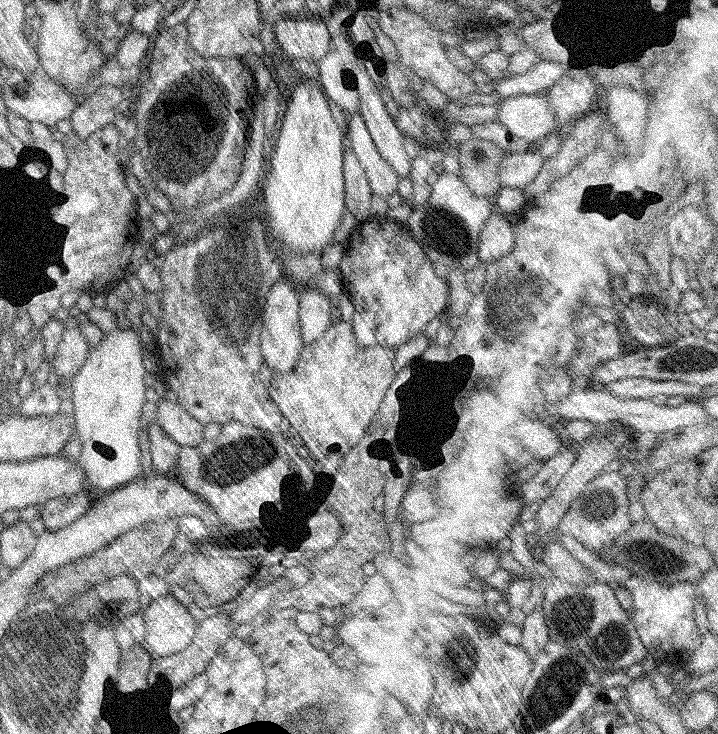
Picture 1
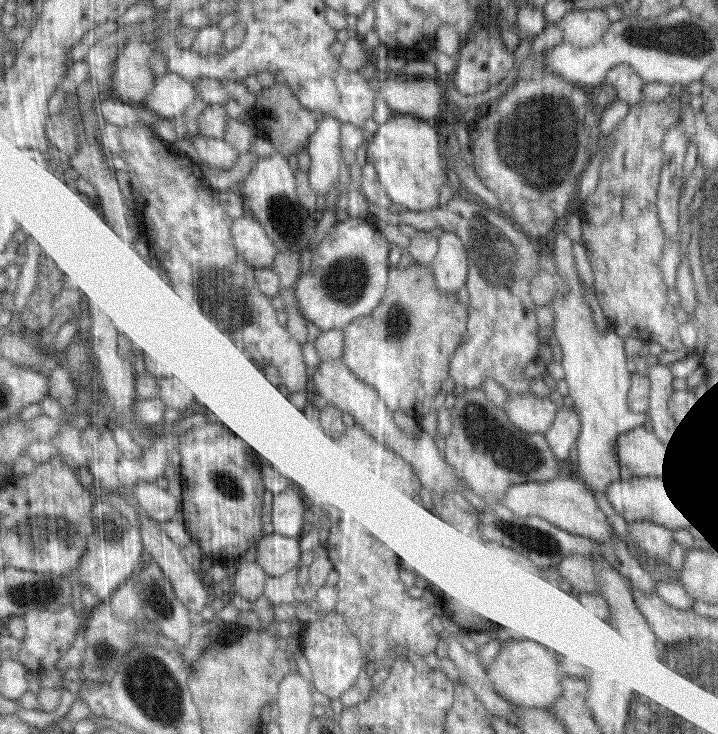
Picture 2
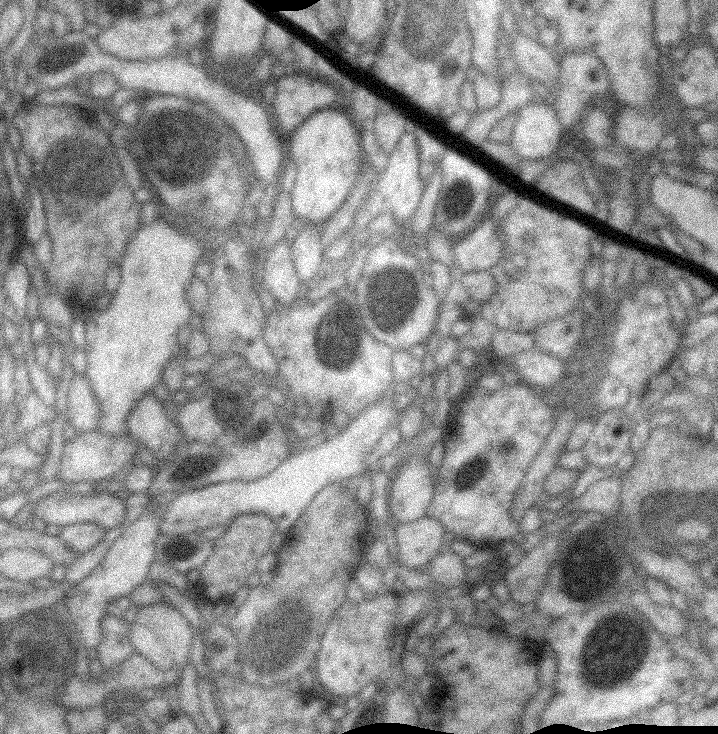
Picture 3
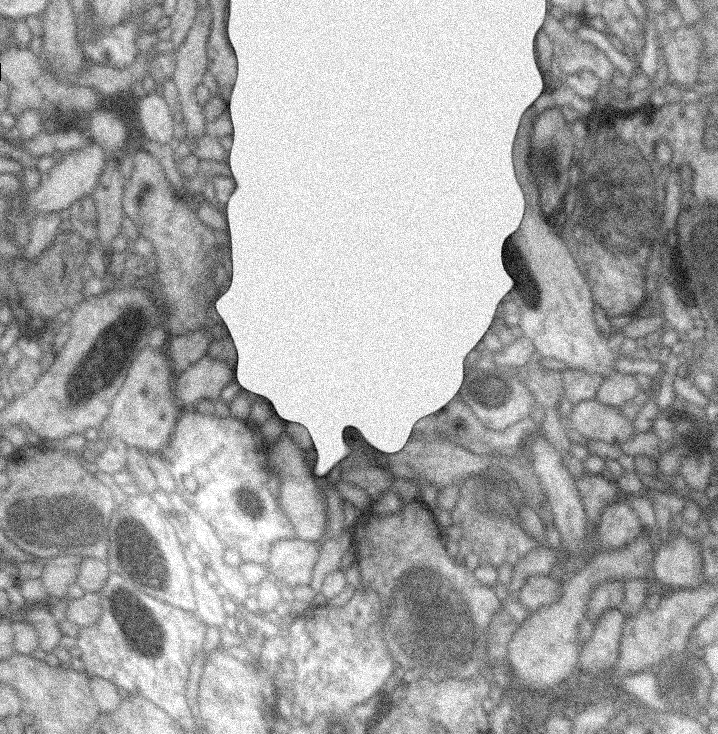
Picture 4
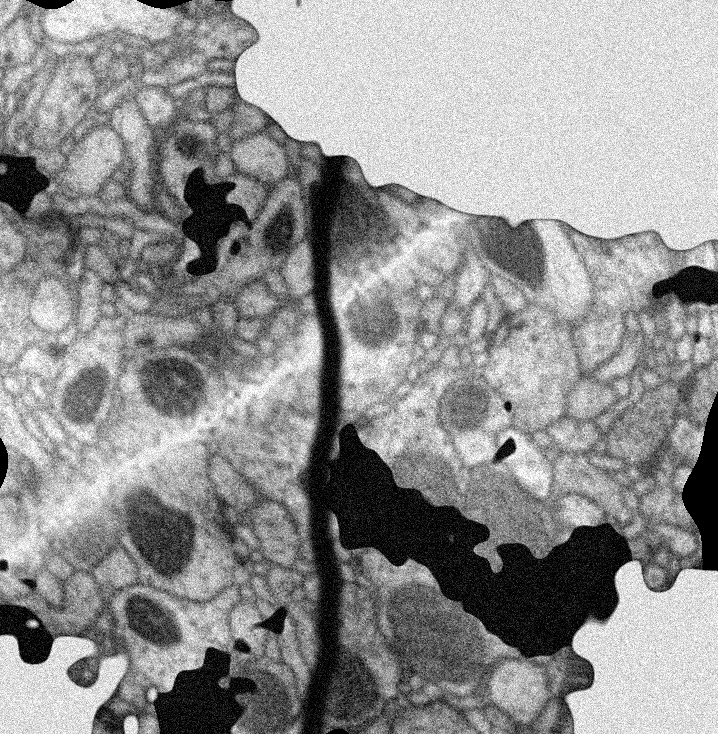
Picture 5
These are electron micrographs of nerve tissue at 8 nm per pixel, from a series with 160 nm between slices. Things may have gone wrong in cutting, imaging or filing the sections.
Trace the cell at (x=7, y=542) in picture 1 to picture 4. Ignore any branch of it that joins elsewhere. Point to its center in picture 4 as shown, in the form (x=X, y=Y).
(x=677, y=564)

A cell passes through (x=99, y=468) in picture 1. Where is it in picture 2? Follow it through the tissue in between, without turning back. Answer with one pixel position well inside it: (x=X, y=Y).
(x=594, y=367)

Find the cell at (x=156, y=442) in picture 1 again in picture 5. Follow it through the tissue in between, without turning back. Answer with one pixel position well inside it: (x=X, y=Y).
(x=633, y=347)

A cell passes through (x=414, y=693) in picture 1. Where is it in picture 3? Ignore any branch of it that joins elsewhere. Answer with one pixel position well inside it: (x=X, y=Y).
(x=397, y=716)

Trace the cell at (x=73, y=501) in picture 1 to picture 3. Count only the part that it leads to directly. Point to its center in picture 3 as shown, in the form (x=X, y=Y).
(x=82, y=537)

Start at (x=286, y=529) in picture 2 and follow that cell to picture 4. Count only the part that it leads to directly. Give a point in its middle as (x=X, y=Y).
(x=299, y=496)

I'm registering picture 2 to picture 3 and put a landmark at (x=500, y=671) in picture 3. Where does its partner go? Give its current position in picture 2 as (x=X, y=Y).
(x=217, y=686)

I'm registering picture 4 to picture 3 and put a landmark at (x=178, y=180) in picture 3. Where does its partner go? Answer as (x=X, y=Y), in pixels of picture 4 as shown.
(x=541, y=197)

